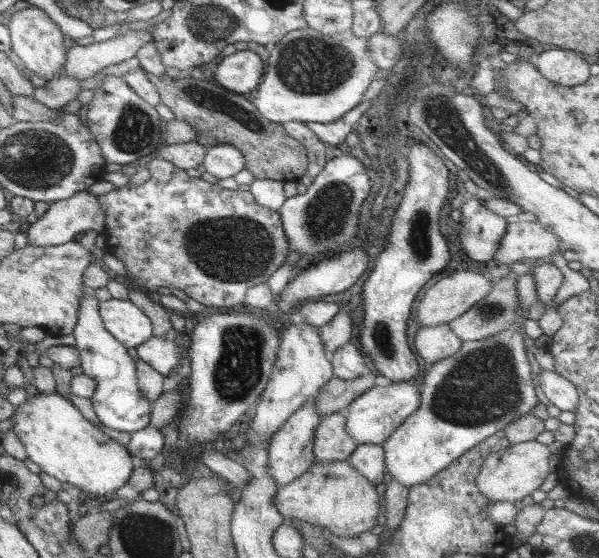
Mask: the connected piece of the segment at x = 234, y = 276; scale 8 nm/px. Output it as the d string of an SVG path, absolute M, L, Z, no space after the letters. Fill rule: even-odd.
M159 156L146 166L150 178L142 185L124 185L97 196L106 216L105 251L123 262L130 276L125 276L127 284L144 292L162 287L182 290L204 307L225 311L243 304L248 289L267 283L268 278L285 264L290 244L279 212L256 204L248 191L229 190L201 177L190 177L185 170Z

